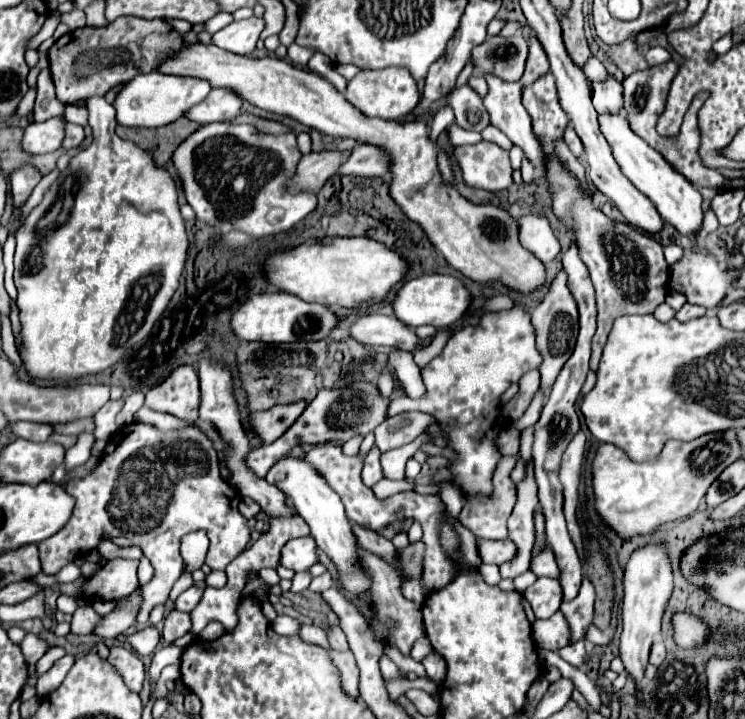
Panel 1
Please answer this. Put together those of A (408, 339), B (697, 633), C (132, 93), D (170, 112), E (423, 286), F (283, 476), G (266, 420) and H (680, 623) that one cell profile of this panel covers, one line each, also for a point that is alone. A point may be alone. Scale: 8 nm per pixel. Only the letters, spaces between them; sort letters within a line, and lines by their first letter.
A
B H
C D
E
F
G

